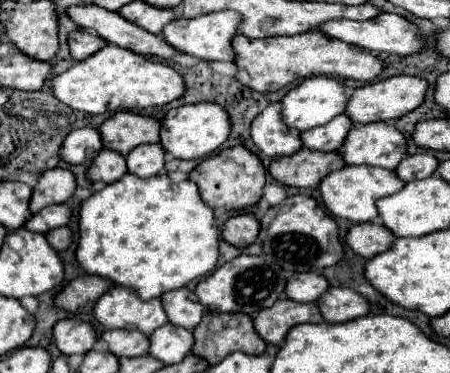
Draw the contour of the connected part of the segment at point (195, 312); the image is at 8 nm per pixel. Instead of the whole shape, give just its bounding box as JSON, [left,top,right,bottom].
[161,287,205,329]

